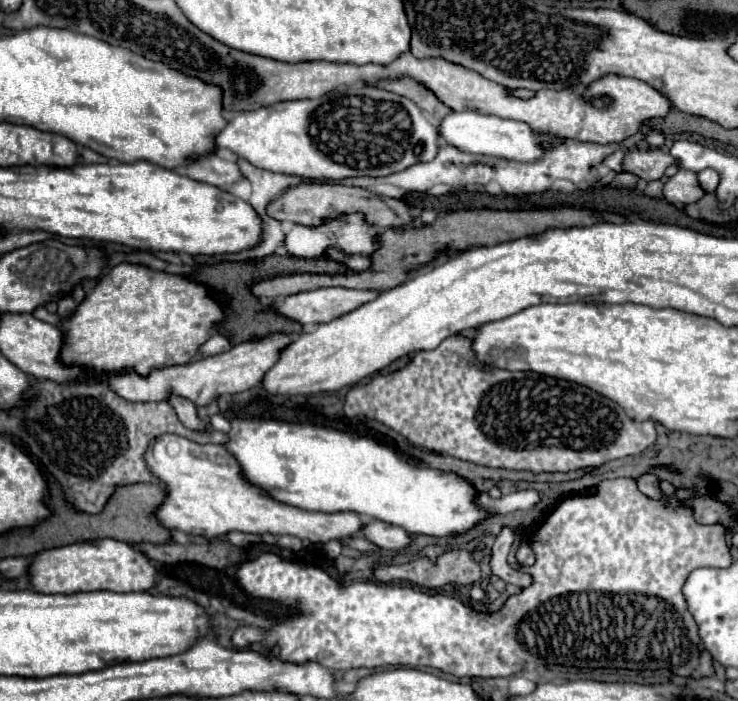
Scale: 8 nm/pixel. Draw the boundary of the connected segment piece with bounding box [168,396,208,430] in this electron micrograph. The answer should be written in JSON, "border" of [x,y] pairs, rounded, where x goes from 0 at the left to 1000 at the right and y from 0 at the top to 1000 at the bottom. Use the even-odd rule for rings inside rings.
{"border":[[[230,565],[228,573],[233,576],[233,582],[236,582],[238,591],[241,591],[241,599],[244,599],[252,611],[257,611],[257,613],[282,613],[282,608],[271,599],[268,585],[266,585],[266,579],[263,579],[257,571],[244,568],[244,565]]]}

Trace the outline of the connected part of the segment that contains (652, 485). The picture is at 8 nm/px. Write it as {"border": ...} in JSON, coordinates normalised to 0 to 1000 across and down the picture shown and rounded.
{"border":[[[870,676],[862,682],[862,690],[864,690],[864,699],[870,705],[875,705],[878,710],[886,710],[886,713],[897,713],[897,696],[894,696],[894,682],[889,676]]]}

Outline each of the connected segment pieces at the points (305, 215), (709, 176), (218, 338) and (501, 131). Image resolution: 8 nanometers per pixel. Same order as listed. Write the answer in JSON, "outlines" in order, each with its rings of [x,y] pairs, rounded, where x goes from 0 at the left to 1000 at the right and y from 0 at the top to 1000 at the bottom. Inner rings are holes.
{"outlines":[[[[407,262],[398,265],[393,271],[388,271],[379,282],[382,288],[382,302],[374,308],[377,314],[396,314],[396,317],[409,317],[412,322],[431,322],[442,308],[447,305],[463,305],[463,302],[491,302],[496,305],[496,314],[501,320],[507,320],[509,325],[520,328],[520,325],[545,325],[545,322],[556,322],[561,317],[558,305],[556,305],[556,294],[547,285],[539,282],[526,282],[526,280],[515,280],[507,277],[501,271],[493,268],[472,268],[463,262]]],[[[957,240],[957,243],[946,245],[946,260],[949,260],[949,265],[951,265],[957,274],[967,274],[970,265],[973,265],[973,248],[970,248],[967,243]]],[[[287,476],[285,485],[271,496],[271,502],[274,502],[274,508],[293,508],[293,505],[304,505],[312,496],[314,496],[314,491],[309,482],[304,482],[301,476]]],[[[629,157],[629,160],[612,160],[596,174],[596,191],[599,197],[637,220],[659,220],[659,223],[678,223],[688,228],[702,228],[702,231],[724,231],[734,214],[729,214],[729,203],[764,203],[759,197],[740,197],[740,191],[724,191],[718,180],[702,171],[683,171],[675,165],[661,165],[650,163],[645,157]]]]}

